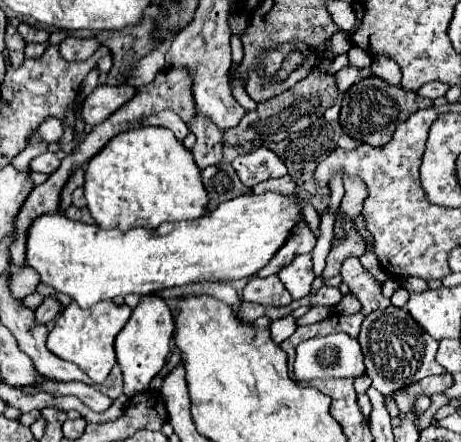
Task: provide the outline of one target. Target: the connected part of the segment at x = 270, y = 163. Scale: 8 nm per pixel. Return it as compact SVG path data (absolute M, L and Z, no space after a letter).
M256 147L246 155L238 155L232 161L232 167L236 169L240 181L248 187L254 187L260 181L282 177L288 173L286 165L268 147Z

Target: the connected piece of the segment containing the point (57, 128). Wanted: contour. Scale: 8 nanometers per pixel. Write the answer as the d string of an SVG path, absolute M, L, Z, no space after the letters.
M48 117L48 121L44 121L44 123L36 129L36 133L34 133L32 139L34 139L34 141L44 139L46 143L58 143L60 137L62 137L62 133L64 133L62 121L56 119L56 117Z

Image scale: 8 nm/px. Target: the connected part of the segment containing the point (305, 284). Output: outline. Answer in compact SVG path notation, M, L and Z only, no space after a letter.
M300 255L292 265L286 265L284 269L278 271L280 281L292 295L292 299L302 299L310 293L312 281L314 281L314 271L312 271L312 255Z

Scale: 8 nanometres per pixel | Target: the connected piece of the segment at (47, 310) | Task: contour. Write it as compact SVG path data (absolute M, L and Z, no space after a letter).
M46 297L44 303L36 309L36 323L50 323L56 315L58 315L58 309L60 309L60 303L54 299L54 297Z

